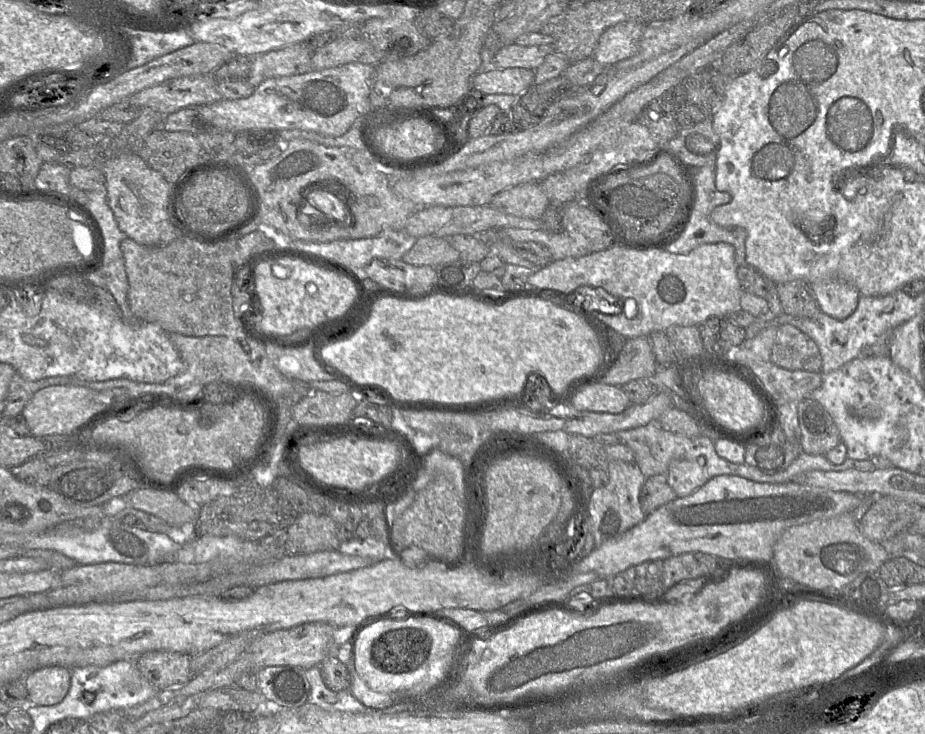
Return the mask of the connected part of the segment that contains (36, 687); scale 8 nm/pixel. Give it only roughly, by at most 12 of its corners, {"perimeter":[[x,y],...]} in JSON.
{"perimeter":[[50,666],[24,677],[28,703],[53,706],[70,688],[71,670]]}

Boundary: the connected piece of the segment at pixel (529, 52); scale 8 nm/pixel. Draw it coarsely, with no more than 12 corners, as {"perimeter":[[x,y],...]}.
{"perimeter":[[506,44],[496,53],[497,69],[535,70],[553,44]]}

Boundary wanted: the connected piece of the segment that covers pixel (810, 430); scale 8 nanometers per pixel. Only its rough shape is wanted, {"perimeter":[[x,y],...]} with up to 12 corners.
{"perimeter":[[816,399],[798,402],[802,451],[825,455],[839,428]]}

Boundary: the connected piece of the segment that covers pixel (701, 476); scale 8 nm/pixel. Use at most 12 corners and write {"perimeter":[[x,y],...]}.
{"perimeter":[[673,460],[666,473],[677,497],[708,481],[705,467]]}

